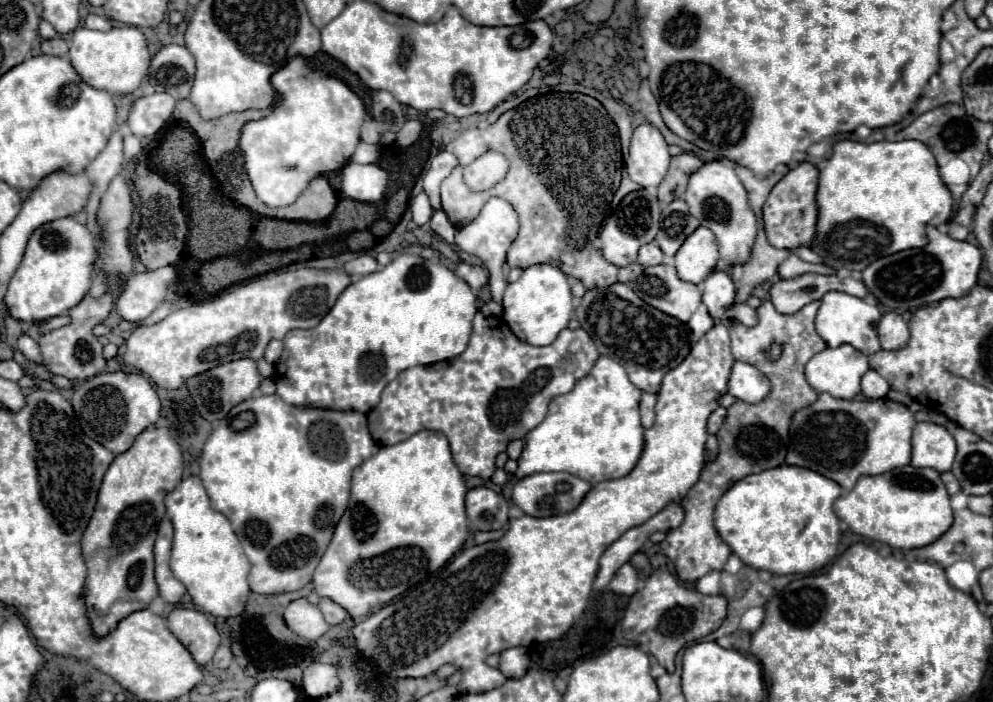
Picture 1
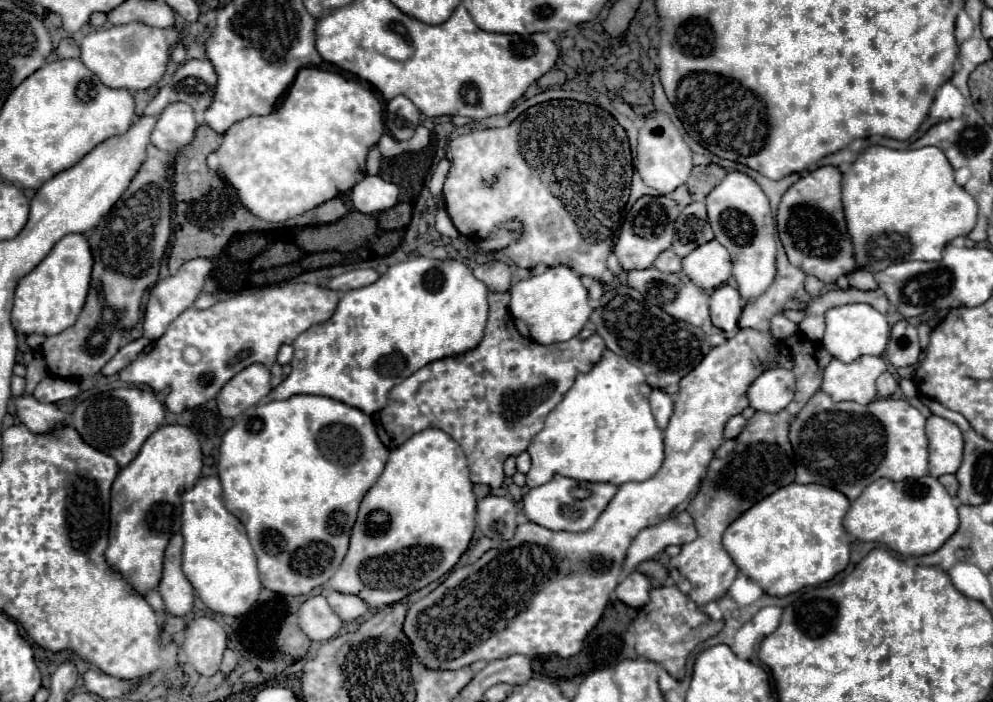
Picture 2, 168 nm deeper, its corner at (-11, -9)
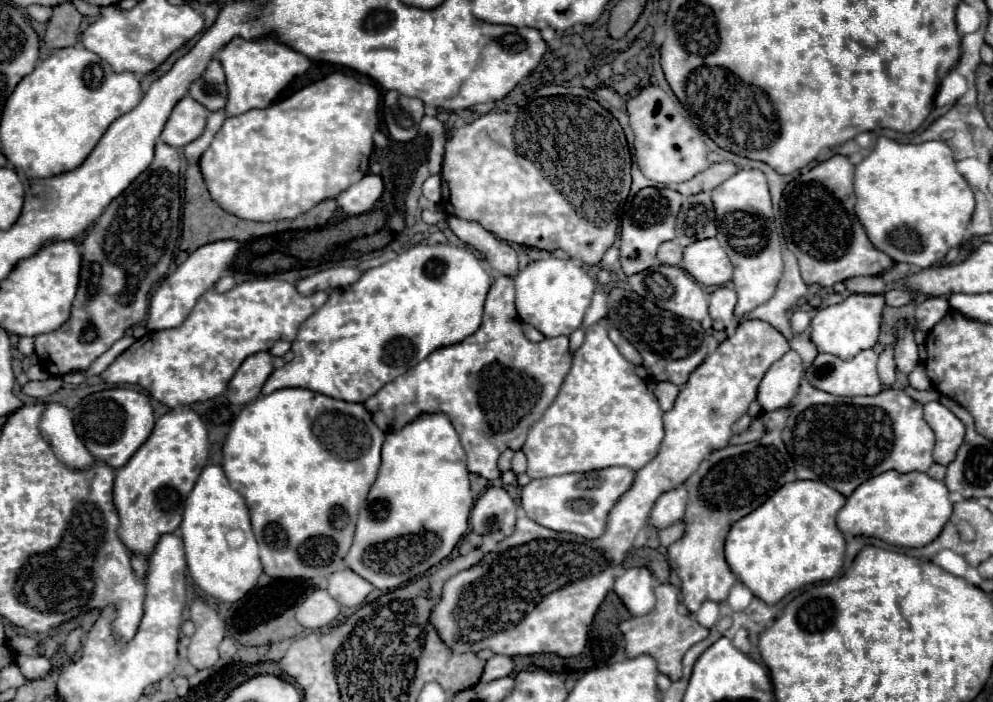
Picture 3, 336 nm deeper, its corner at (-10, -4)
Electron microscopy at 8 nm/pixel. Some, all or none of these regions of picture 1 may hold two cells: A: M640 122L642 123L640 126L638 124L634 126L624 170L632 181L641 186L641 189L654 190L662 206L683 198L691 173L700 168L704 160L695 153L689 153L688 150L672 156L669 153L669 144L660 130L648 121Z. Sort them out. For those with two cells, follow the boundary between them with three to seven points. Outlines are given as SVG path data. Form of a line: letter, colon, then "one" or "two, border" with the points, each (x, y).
A: two, border (672, 156), (667, 171), (655, 191)

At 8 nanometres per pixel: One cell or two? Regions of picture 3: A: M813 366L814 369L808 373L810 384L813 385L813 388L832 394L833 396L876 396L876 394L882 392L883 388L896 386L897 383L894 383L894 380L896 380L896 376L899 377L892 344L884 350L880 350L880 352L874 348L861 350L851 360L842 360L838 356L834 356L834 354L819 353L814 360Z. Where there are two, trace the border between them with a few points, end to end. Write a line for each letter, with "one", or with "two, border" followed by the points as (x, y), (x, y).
A: two, border (879, 352), (876, 372), (880, 383), (884, 387)

